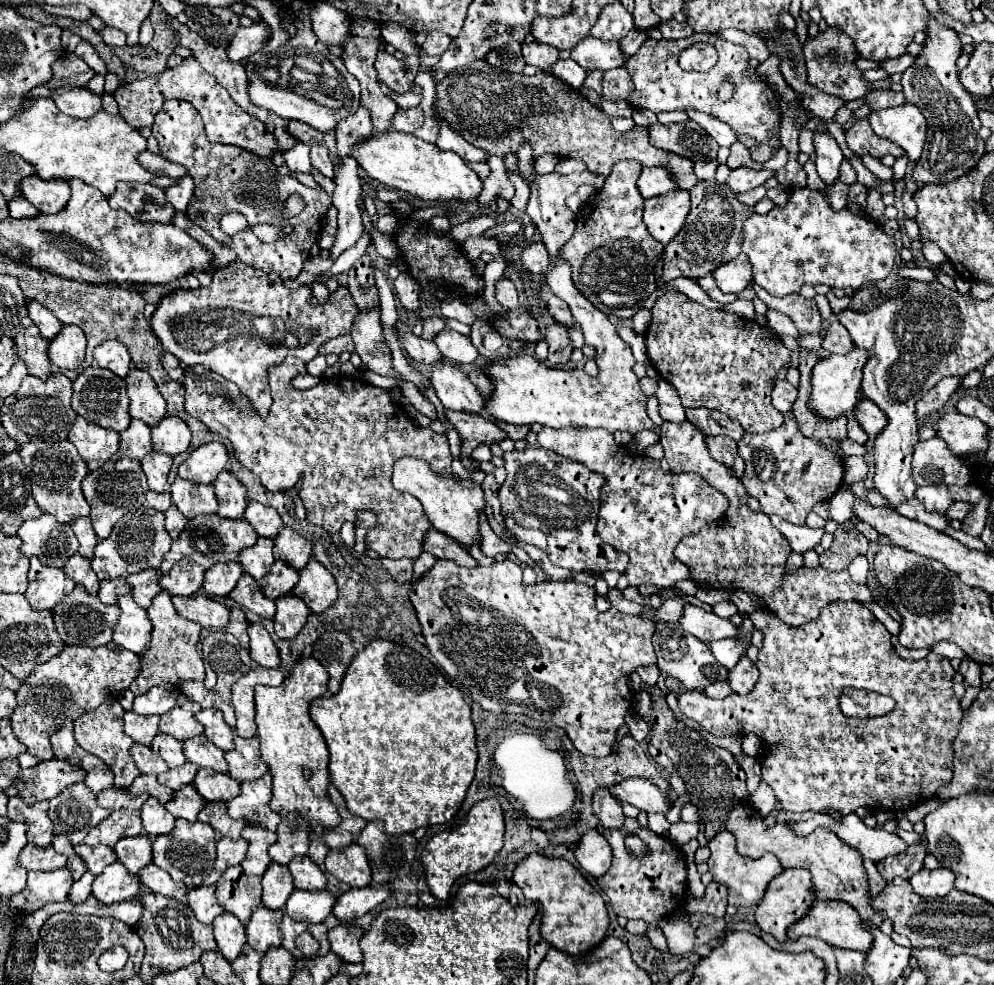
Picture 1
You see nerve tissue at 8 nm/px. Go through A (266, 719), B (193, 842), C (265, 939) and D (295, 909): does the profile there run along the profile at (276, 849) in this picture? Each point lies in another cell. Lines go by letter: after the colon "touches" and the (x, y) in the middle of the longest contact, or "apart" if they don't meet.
A: touches (297, 818)
B: apart
C: apart
D: apart

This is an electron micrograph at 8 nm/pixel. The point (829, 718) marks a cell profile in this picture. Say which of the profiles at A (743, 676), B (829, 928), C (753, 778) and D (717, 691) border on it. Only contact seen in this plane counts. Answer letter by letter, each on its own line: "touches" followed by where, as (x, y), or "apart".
A: touches (753, 686)
B: apart
C: touches (761, 768)
D: touches (714, 697)

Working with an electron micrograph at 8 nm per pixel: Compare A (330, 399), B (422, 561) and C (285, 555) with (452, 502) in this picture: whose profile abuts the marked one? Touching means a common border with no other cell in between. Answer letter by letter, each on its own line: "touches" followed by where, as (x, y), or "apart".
A: touches (411, 493)
B: apart
C: apart

